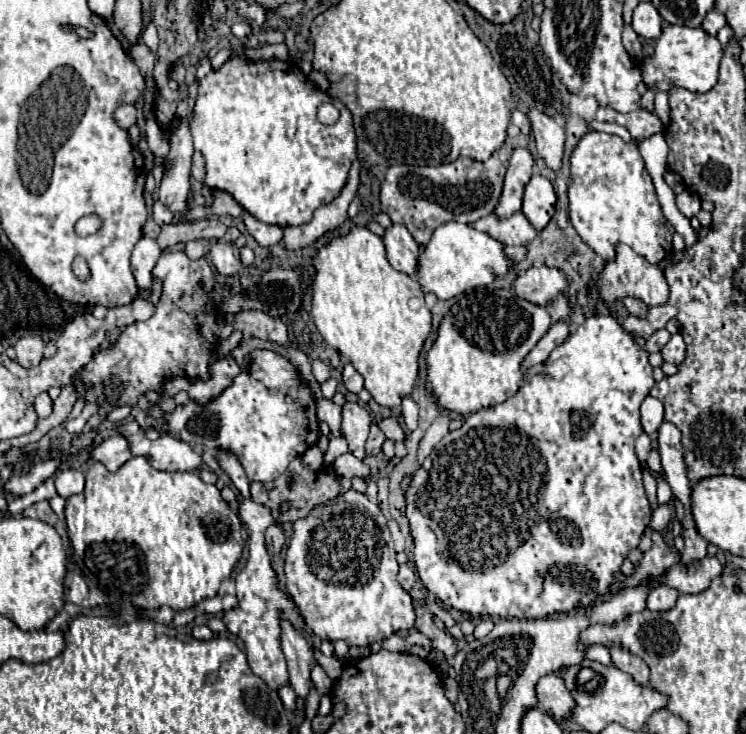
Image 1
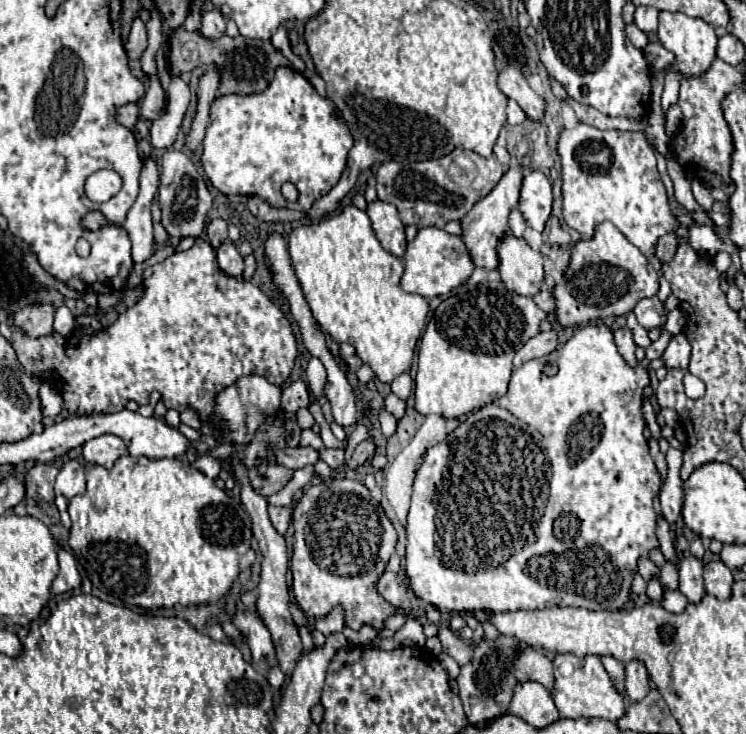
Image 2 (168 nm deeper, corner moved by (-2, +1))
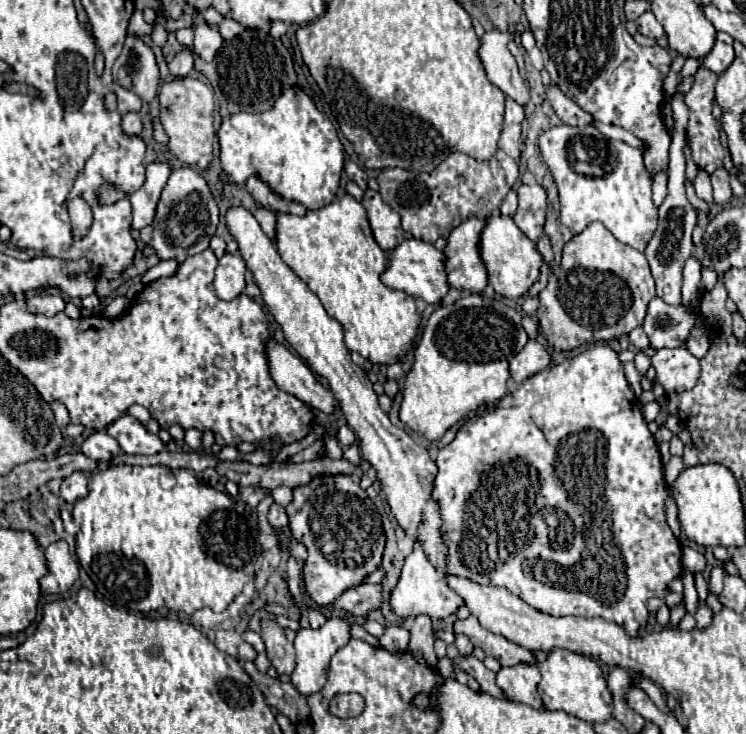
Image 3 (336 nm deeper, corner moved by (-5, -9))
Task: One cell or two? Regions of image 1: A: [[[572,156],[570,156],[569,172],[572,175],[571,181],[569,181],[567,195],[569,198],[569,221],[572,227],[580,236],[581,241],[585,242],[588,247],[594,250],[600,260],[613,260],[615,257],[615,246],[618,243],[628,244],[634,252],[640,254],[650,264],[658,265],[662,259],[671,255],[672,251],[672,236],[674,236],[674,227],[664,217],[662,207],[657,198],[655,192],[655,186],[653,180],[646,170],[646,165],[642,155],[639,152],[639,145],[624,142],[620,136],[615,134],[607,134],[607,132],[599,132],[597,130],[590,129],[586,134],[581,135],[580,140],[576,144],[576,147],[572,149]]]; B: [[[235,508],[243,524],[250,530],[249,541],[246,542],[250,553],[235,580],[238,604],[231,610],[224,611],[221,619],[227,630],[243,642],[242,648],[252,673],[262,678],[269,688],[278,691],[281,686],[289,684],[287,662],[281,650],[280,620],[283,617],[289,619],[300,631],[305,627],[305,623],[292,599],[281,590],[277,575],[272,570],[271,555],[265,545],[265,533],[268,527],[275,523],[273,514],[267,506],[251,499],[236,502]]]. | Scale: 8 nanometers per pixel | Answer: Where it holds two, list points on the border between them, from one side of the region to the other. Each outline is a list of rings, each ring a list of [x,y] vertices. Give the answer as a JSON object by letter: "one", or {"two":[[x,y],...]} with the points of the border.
{"A":"one","B":"one"}

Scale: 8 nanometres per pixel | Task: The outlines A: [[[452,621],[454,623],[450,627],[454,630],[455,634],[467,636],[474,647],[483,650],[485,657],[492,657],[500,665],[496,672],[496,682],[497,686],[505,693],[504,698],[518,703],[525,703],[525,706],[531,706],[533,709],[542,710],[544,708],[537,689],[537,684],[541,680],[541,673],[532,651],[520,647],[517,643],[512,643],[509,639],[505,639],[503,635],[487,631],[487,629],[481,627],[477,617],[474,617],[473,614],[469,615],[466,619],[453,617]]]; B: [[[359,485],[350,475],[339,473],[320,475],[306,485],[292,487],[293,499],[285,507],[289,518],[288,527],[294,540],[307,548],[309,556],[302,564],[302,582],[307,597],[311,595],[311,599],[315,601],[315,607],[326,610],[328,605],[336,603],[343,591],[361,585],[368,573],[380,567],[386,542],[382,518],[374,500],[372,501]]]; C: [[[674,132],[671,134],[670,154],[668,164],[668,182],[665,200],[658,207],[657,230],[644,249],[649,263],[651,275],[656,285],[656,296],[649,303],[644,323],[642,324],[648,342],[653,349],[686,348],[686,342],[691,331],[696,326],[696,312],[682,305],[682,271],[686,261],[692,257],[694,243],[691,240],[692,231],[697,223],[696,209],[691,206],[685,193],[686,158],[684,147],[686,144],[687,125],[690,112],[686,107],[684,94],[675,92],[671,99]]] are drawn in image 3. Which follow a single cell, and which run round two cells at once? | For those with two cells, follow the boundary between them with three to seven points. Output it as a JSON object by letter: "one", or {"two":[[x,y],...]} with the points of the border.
{"A":{"two":[[535,663],[522,661],[510,666],[500,666]]},"B":"one","C":{"two":[[655,296],[659,296],[670,304],[681,304]]}}

